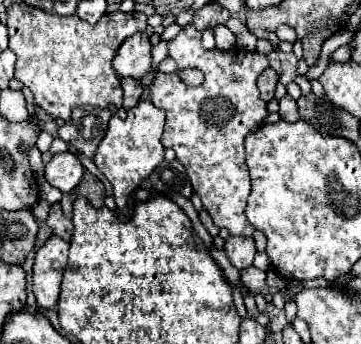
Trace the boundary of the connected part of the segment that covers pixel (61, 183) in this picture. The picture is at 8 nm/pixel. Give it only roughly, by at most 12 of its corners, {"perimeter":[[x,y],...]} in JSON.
{"perimeter":[[71,152],[53,154],[45,180],[63,192],[81,182],[83,164]]}

